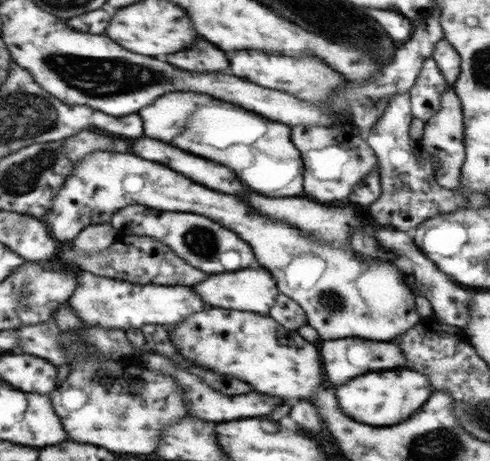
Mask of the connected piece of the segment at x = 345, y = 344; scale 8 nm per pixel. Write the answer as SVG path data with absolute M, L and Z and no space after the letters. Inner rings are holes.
M348 337L336 340L321 340L317 343L320 350L320 358L323 360L324 373L328 380L336 380L340 385L346 380L356 376L368 374L368 372L389 371L403 368L406 357L402 349L394 343L384 341L373 341L358 337Z

